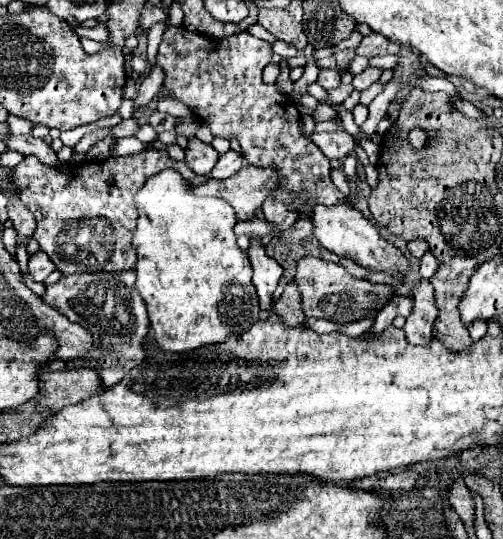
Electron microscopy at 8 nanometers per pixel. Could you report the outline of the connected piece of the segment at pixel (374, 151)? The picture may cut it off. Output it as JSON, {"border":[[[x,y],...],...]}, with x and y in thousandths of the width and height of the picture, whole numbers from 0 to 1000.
{"border":[[[716,258],[716,269],[720,269],[724,280],[732,284],[732,299],[736,299],[740,306],[748,306],[748,302],[751,302],[751,291],[755,291],[755,273],[751,273],[748,265],[740,265],[740,262],[728,262],[728,258]]]}

